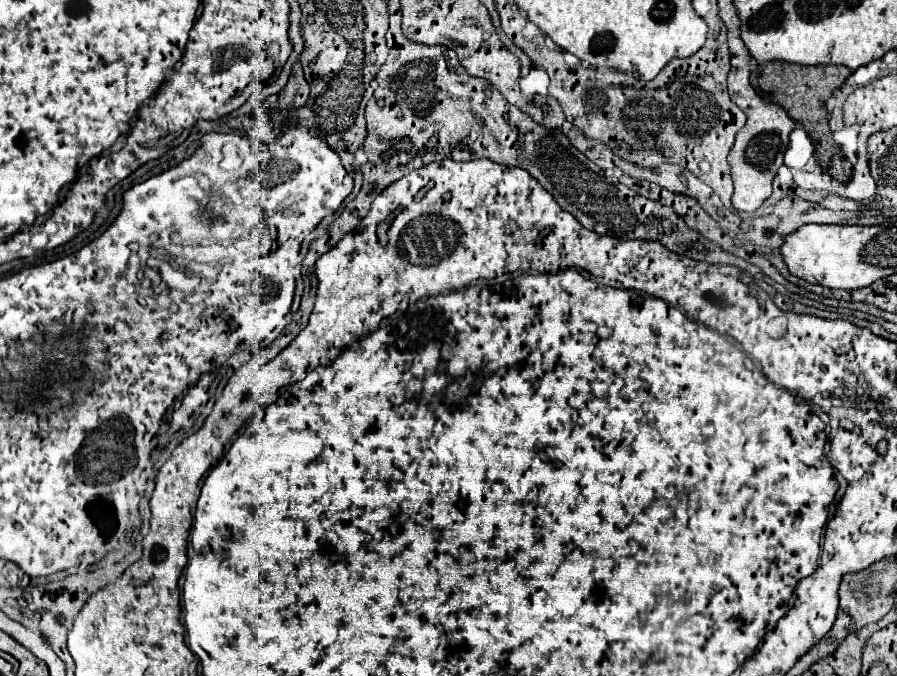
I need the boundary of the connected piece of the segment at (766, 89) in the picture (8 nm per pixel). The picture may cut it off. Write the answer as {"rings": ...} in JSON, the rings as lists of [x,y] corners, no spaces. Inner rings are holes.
{"rings":[[[771,61],[759,65],[755,73],[751,73],[751,85],[757,89],[757,93],[767,101],[783,107],[787,115],[801,123],[803,129],[807,131],[809,139],[815,145],[815,157],[821,161],[819,165],[837,181],[849,181],[851,179],[851,163],[843,157],[841,149],[835,145],[831,137],[831,129],[827,125],[829,111],[825,109],[827,99],[833,95],[837,85],[843,85],[847,75],[851,75],[849,67],[839,67],[839,65],[817,65],[817,67],[807,67],[807,65],[793,65],[793,63],[783,63],[783,61]]]}

